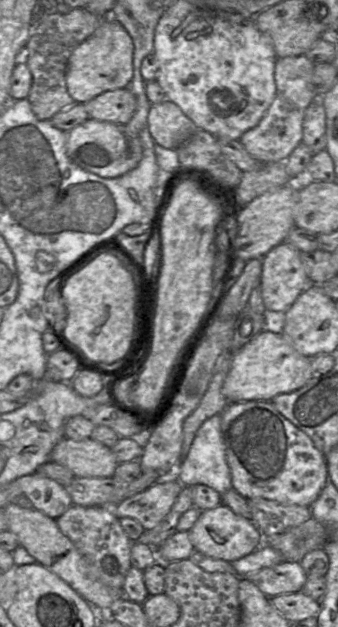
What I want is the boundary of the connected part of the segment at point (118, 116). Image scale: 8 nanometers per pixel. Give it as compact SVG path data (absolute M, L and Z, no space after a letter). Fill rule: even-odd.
M129 88L106 91L84 105L88 119L126 125L136 110L136 97Z

